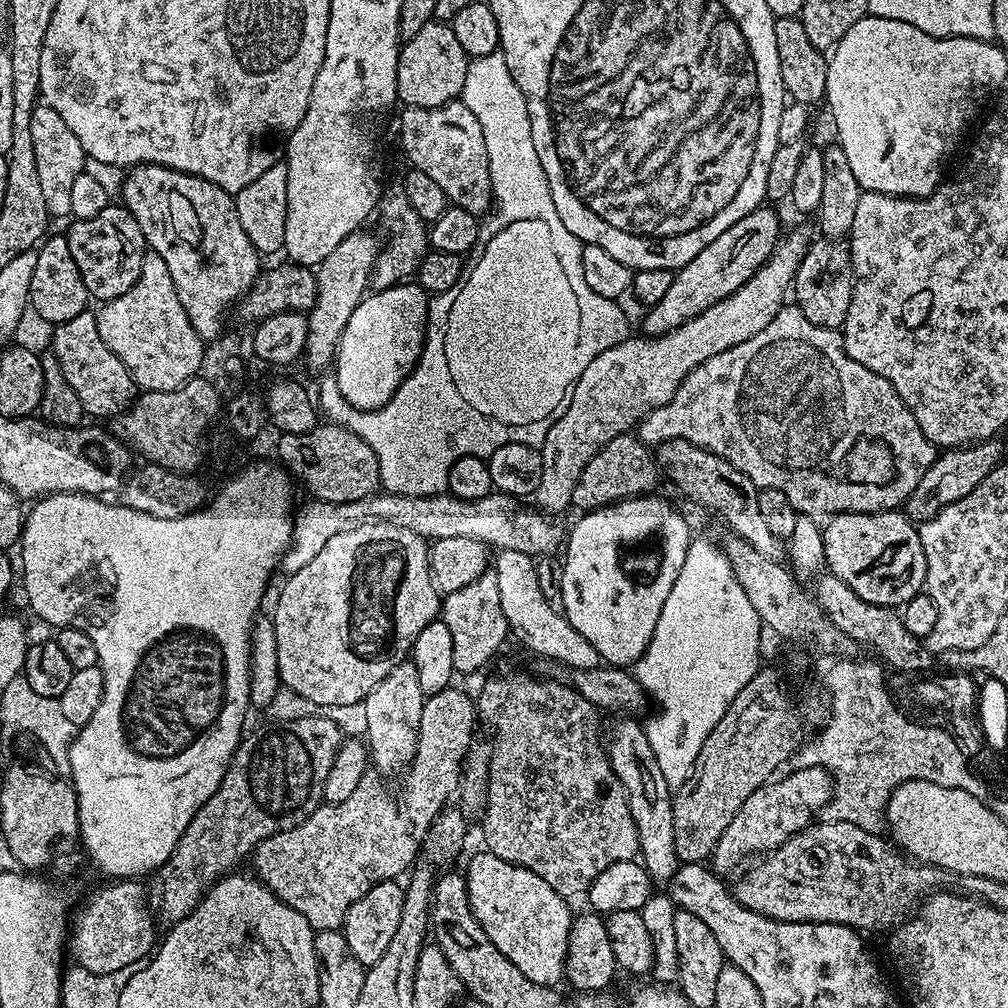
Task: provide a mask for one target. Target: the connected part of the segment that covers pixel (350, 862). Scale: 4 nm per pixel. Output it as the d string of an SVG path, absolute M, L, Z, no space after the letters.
M449 686L425 699L416 757L403 773L404 781L396 796L384 785L385 777L370 770L362 774L358 787L342 802L321 803L314 814L307 816L298 826L266 838L251 853L250 861L256 867L256 879L261 880L279 900L286 902L286 906L298 910L298 914L302 914L302 918L306 918L308 925L316 932L343 929L350 906L354 906L366 890L383 880L396 880L400 875L403 877L417 863L424 836L440 809L449 803L448 795L461 787L464 761L468 759L468 750L474 744L472 731L478 725L478 708L473 697L471 700L456 687Z

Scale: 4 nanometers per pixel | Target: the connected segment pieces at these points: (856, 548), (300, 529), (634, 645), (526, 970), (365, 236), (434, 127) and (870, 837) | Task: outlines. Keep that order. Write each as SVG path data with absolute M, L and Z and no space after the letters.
M903 511L838 512L823 529L827 571L842 578L858 598L899 609L910 598L921 595L926 578L926 550L922 550L925 537Z
M493 490L486 498L477 500L459 500L451 494L439 496L393 496L377 494L366 500L335 504L315 498L307 501L309 504L299 505L292 526L292 542L284 554L282 568L291 574L302 570L310 558L316 557L322 546L334 538L342 530L352 528L355 524L367 521L369 518L385 524L397 524L408 530L414 530L419 536L431 542L442 538L474 538L483 544L499 550L522 551L523 554L539 558L552 554L561 547L562 528L551 524L549 517L535 506L523 508L517 497Z
M660 494L632 496L603 508L585 511L569 532L567 529L566 547L562 552L562 590L558 600L564 603L562 613L570 626L594 646L605 665L635 665L646 646L650 646L654 626L658 626L658 614L662 614L662 606L666 606L666 597L678 578L678 570L682 570L682 562L686 562L689 539L683 514Z
M480 850L480 853L469 862L466 879L468 905L474 910L474 918L478 918L482 930L486 930L490 942L494 942L494 946L498 946L498 950L502 950L502 954L506 954L506 958L510 958L510 962L514 962L514 966L518 966L518 970L522 970L522 974L530 978L530 982L549 986L559 985L559 980L563 981L566 976L564 963L574 915L573 909L568 909L569 901L559 896L554 886L542 882L538 874L517 864L506 862L487 850Z
M357 230L350 233L346 238L342 238L342 242L338 242L338 246L333 252L326 254L326 258L322 258L322 262L315 265L318 294L314 298L314 306L306 313L308 329L306 330L306 344L302 357L302 364L305 364L310 371L316 372L315 374L327 373L333 367L336 359L336 347L340 345L342 338L342 330L346 330L346 322L350 322L350 314L354 314L358 302L363 300L369 291L372 267L378 258L382 244L375 231L373 231L374 233L364 231Z
M457 98L442 106L405 107L403 111L400 116L400 148L408 155L407 163L422 170L422 174L427 174L433 182L438 182L438 186L442 186L442 190L455 207L477 214L487 213L494 204L490 162L486 154L486 142L482 138L482 126L470 111L470 106L466 106L463 99Z
M828 820L825 824L813 822L788 837L785 844L776 845L763 858L757 859L756 868L750 869L745 876L738 877L736 885L733 883L730 891L738 902L742 902L742 906L755 906L758 914L775 920L799 924L844 924L857 930L895 929L913 915L914 909L925 897L943 885L940 883L946 879L946 873L943 868L921 864L920 861L905 856L899 848L885 840L867 832L862 825L855 824L852 820Z

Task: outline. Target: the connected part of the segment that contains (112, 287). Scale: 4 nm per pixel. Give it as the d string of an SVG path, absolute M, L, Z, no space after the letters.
M112 202L94 218L73 219L70 224L66 229L70 254L78 266L78 274L82 274L82 282L86 282L89 297L107 302L126 294L138 282L146 251L142 230L128 209Z

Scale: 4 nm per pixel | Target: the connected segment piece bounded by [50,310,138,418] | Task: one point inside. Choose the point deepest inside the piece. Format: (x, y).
(105, 388)

